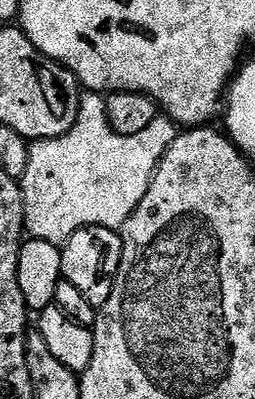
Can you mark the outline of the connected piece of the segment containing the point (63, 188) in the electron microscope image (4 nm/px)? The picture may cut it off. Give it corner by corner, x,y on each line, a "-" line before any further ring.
100,94
81,95
78,106
78,118
74,126
61,136
49,140
33,140
28,145
30,166
22,181
24,190
24,227
33,240
50,242
62,246
79,228
123,229
124,224
134,214
138,202
152,185
160,159
170,150
178,135
176,121
160,114
142,134
123,136
110,126
106,114
106,99

